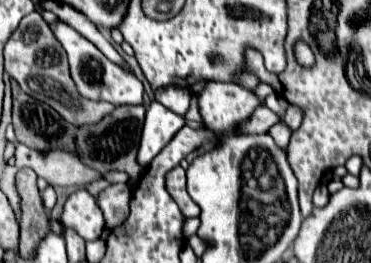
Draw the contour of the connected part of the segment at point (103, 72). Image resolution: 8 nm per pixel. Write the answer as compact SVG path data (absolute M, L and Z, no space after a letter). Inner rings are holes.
M53 22L49 24L53 36L61 42L69 56L69 66L71 66L71 78L75 80L79 94L91 100L105 100L111 102L113 106L121 104L141 104L143 102L143 84L137 80L137 76L131 70L125 70L117 64L113 64L95 44L91 44L87 38L83 38L79 32L75 32L71 26L63 22Z

